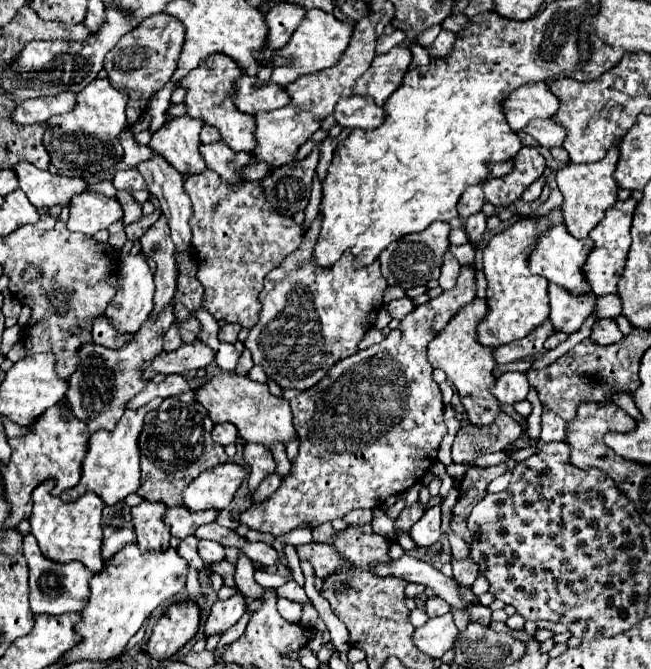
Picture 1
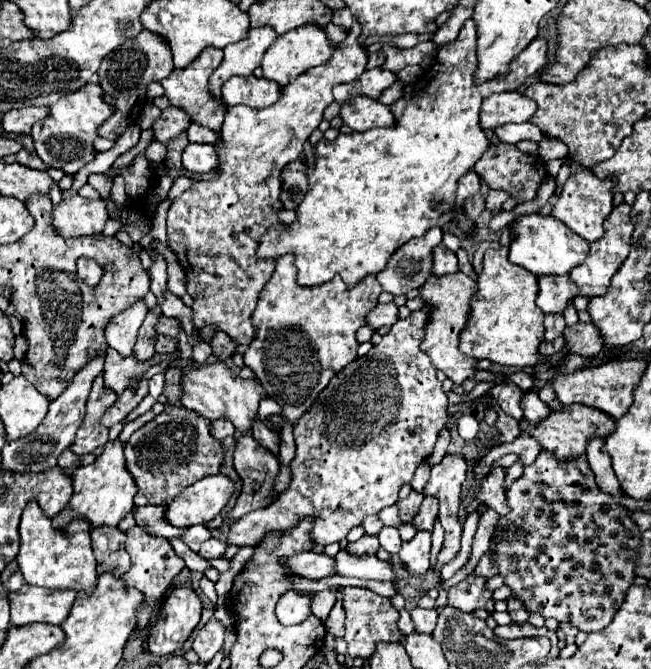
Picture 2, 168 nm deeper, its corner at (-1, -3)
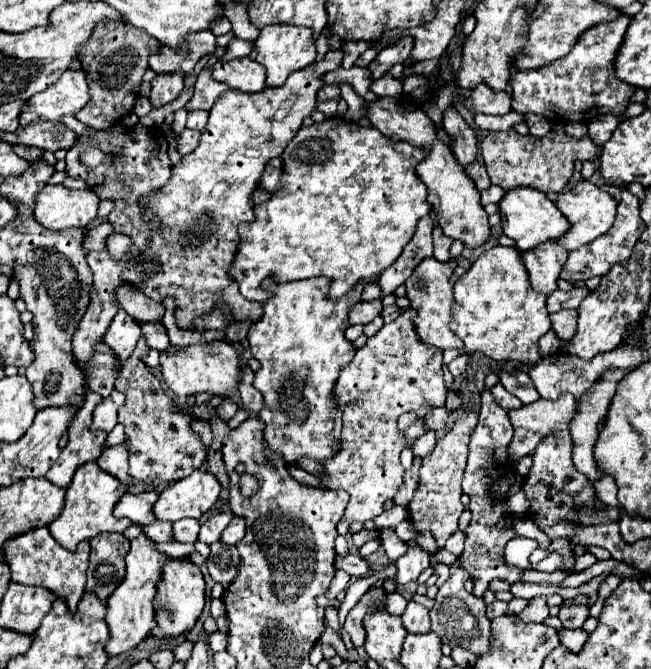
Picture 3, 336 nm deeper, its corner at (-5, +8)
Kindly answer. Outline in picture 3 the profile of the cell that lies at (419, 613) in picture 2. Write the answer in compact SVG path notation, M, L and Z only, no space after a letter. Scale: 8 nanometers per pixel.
M409 601L401 619L403 619L403 625L409 633L427 633L431 629L429 611L415 601Z

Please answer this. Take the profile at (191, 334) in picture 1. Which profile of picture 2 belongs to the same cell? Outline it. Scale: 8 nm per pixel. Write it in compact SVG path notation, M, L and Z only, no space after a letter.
M159 316L159 322L155 324L155 330L159 334L165 334L165 336L177 336L179 334L177 320L175 318L167 318L167 316Z

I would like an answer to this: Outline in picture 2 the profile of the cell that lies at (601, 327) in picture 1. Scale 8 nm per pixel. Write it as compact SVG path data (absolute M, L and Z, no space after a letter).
M577 322L573 326L567 326L563 330L563 338L569 354L579 354L587 358L603 350L601 336L597 336L597 330L589 322Z

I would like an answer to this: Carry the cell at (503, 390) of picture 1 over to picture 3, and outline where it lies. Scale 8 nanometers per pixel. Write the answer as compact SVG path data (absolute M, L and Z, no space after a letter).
M497 383L495 387L491 387L491 393L493 393L493 397L495 397L495 401L503 407L503 409L507 409L507 411L511 411L511 409L519 409L523 403L517 399L517 397L513 397L501 383Z

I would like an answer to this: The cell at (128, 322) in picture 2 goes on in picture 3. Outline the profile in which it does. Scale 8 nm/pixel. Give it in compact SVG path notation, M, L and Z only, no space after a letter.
M119 311L103 341L117 353L121 361L125 361L133 353L139 337L141 337L141 325L137 325L137 321L133 321L133 317L129 317L127 313Z

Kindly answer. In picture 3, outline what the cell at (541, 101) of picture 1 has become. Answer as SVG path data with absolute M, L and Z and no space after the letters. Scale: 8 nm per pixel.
M485 83L477 85L465 99L465 107L471 113L487 113L487 115L505 115L513 109L511 103L513 97L509 97L507 91L493 91Z

